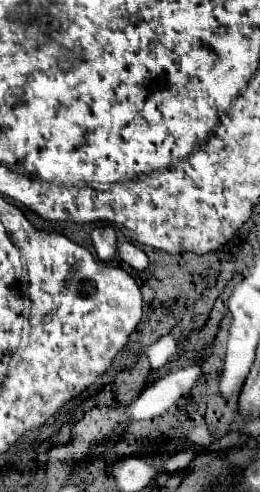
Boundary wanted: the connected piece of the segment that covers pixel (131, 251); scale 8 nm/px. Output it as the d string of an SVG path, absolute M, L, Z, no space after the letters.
M120 243L120 247L118 247L118 255L120 255L120 259L124 261L124 263L128 263L132 269L136 269L136 271L146 271L146 267L148 267L148 259L146 259L146 253L140 249L140 247L136 247L136 245L132 245L132 243Z

